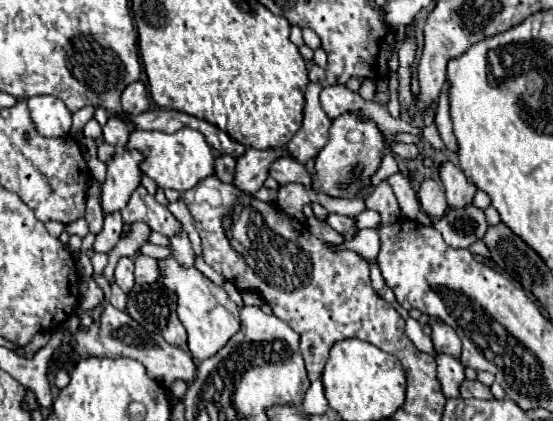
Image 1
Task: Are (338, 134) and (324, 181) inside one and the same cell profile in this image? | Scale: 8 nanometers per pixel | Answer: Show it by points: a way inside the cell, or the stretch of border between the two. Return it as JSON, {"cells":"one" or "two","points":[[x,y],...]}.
{"cells":"one","points":[[328,158]]}

